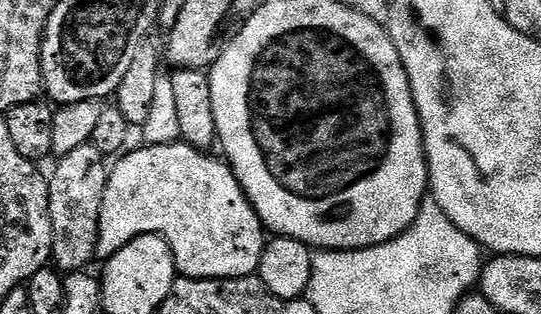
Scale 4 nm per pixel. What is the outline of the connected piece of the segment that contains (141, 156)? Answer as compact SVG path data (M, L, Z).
M184 143L145 145L140 148L134 153L126 152L120 158L122 161L117 166L112 166L99 215L96 256L101 259L111 258L135 238L154 233L171 247L173 262L177 265L180 276L197 277L200 281L254 276L265 250L267 230L261 224L252 203L245 198L245 192L241 190L241 185L228 164L221 159L216 161L209 157L213 155L208 152L193 149Z

